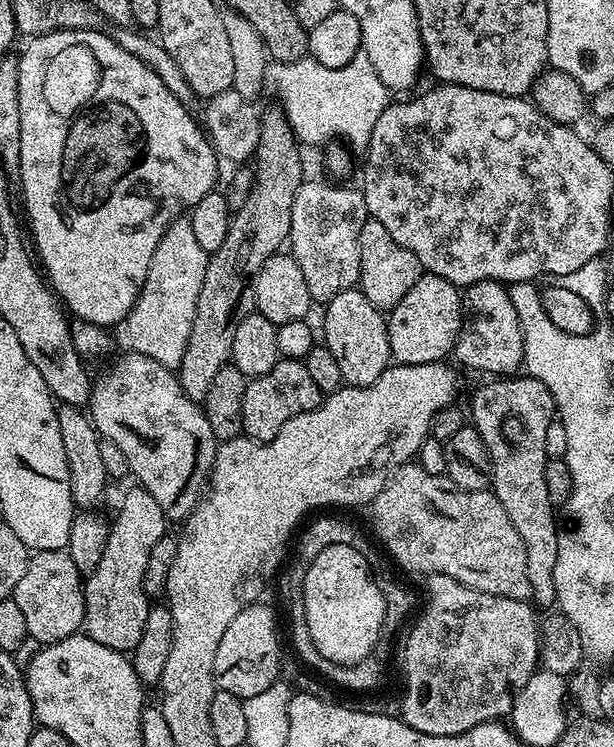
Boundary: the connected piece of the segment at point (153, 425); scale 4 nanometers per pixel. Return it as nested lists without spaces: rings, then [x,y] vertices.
[[[131,350],[125,352],[125,356],[117,355],[111,361],[113,364],[100,377],[95,377],[92,398],[86,405],[92,425],[107,443],[122,450],[126,462],[129,463],[129,473],[133,477],[136,475],[135,483],[145,488],[154,498],[154,502],[162,506],[165,517],[169,521],[187,521],[200,503],[208,483],[218,447],[216,435],[214,430],[210,430],[210,422],[203,407],[184,393],[173,369],[146,354]]]

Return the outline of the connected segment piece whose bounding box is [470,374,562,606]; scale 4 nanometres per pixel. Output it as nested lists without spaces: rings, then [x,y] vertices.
[[[512,374],[507,378],[492,378],[489,381],[489,384],[482,385],[472,396],[470,424],[478,430],[478,434],[482,434],[482,442],[486,442],[486,450],[490,454],[490,491],[496,495],[498,502],[502,502],[514,530],[518,530],[518,538],[522,538],[522,546],[526,550],[526,574],[530,577],[531,599],[537,605],[552,606],[556,604],[554,566],[558,566],[558,538],[562,531],[561,525],[556,525],[557,509],[550,502],[550,493],[546,491],[546,462],[550,459],[546,454],[546,430],[550,430],[557,419],[554,394],[550,394],[550,390],[546,390],[546,386],[538,382],[538,378],[527,374]]]

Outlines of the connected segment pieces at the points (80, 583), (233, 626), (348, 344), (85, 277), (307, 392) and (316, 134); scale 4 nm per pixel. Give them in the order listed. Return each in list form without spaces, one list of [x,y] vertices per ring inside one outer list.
[[[67,551],[58,552],[36,552],[29,555],[26,575],[22,582],[18,582],[14,598],[18,602],[18,607],[22,610],[22,615],[26,618],[26,630],[33,641],[37,640],[37,645],[53,644],[59,640],[65,640],[77,635],[84,626],[84,580],[81,577],[78,566],[68,557]]]
[[[264,602],[251,604],[226,626],[226,634],[222,634],[222,642],[218,642],[218,654],[214,654],[214,674],[219,691],[239,696],[243,701],[254,698],[254,694],[262,694],[262,690],[281,675],[276,616]]]
[[[359,287],[342,290],[342,294],[327,301],[323,308],[322,344],[338,361],[338,370],[342,370],[344,384],[353,388],[370,387],[388,369],[392,360],[385,313],[375,308],[370,298],[360,292]]]
[[[62,30],[61,32],[48,32],[44,36],[33,36],[27,41],[28,44],[24,48],[24,53],[18,56],[20,65],[18,66],[18,110],[22,110],[22,158],[20,159],[20,175],[18,183],[24,191],[24,208],[28,211],[28,220],[32,223],[32,236],[30,232],[30,240],[34,245],[35,255],[38,257],[39,263],[42,265],[43,275],[46,277],[51,289],[56,293],[61,304],[77,321],[86,324],[99,324],[101,326],[113,326],[112,324],[123,325],[131,308],[139,298],[143,284],[146,282],[147,271],[150,268],[151,259],[154,256],[155,248],[159,244],[164,232],[176,217],[183,217],[193,206],[202,198],[206,198],[206,194],[210,194],[216,187],[216,164],[218,165],[218,157],[216,151],[212,148],[212,143],[208,140],[207,135],[196,120],[191,116],[189,105],[183,104],[178,98],[174,98],[174,94],[170,94],[170,90],[166,90],[166,82],[162,82],[162,78],[158,78],[158,74],[154,74],[154,70],[147,68],[142,62],[138,62],[138,58],[134,58],[134,54],[130,54],[126,50],[122,50],[122,46],[118,46],[115,39],[111,35],[108,36],[104,30]]]
[[[281,358],[270,374],[262,374],[248,381],[246,394],[242,398],[243,435],[250,440],[270,441],[286,422],[290,422],[290,418],[306,414],[306,410],[314,410],[320,405],[321,399],[322,393],[314,378],[310,378],[304,361]]]
[[[361,54],[354,58],[354,62],[346,62],[346,66],[331,68],[322,66],[317,60],[305,58],[298,62],[269,63],[267,83],[276,91],[278,107],[286,114],[290,126],[294,130],[297,141],[301,145],[321,144],[329,142],[343,142],[353,153],[363,154],[368,151],[370,134],[374,134],[374,122],[382,118],[382,110],[386,110],[390,103],[390,91],[378,78],[370,58]]]

